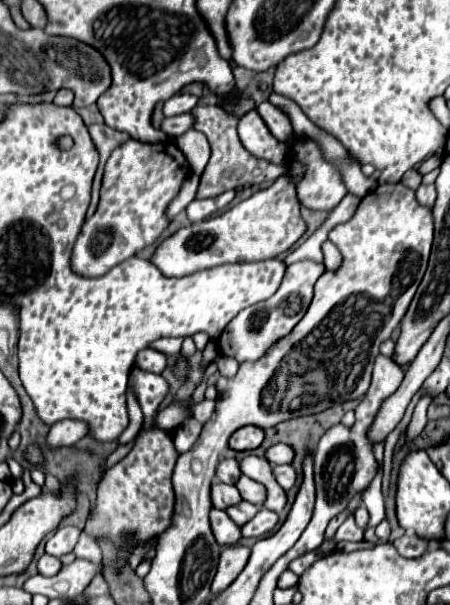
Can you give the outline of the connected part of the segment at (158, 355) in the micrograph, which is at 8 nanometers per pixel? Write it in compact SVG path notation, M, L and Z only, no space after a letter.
M146 348L140 350L136 356L136 366L144 372L154 372L154 374L162 374L162 370L166 368L166 356L154 348Z

